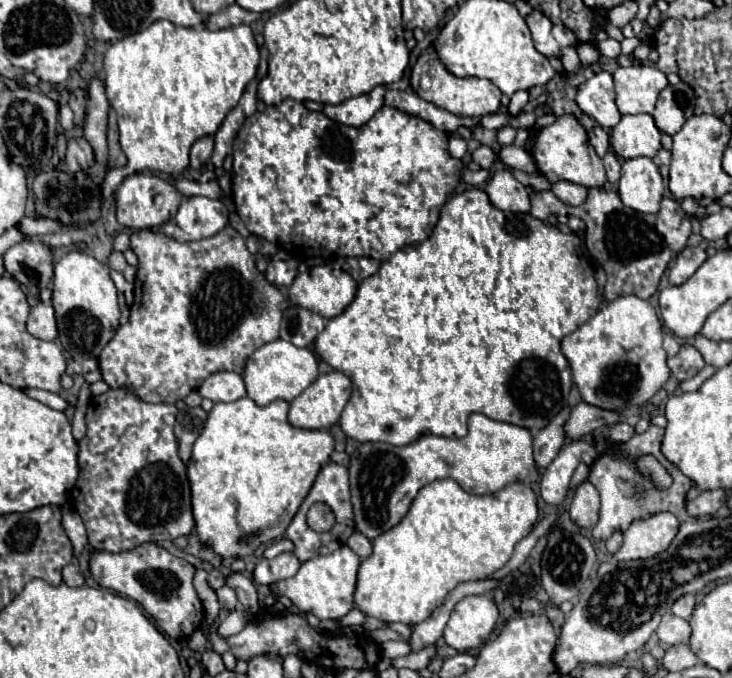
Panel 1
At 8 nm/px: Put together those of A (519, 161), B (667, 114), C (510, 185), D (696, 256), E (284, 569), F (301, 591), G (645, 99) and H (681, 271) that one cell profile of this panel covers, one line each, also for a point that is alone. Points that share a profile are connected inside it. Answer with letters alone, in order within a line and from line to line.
A
B
C
D H
E
F
G

